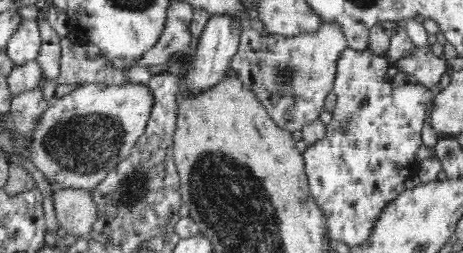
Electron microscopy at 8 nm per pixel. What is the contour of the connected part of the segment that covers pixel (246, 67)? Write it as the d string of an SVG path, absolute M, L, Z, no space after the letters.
M324 24L316 35L296 37L262 36L253 29L240 31L238 51L227 75L236 76L236 80L248 87L275 124L291 134L319 118L324 101L333 90L336 60L346 45L340 27L332 24Z

